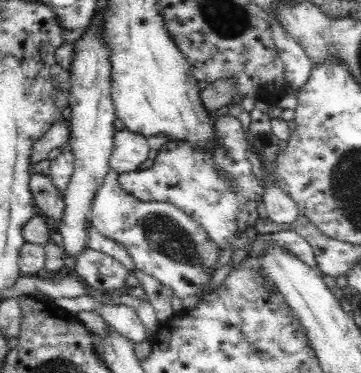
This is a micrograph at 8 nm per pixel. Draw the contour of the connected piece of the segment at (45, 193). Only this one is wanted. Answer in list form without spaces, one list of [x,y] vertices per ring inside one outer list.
[[[33,173],[29,178],[30,191],[35,205],[45,214],[53,228],[59,226],[64,212],[64,196],[56,189],[49,175]]]

